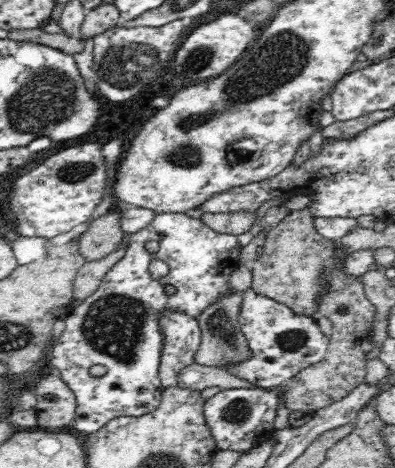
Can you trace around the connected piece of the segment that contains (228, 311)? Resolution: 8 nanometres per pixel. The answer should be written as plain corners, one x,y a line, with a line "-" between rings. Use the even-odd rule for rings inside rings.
240,265
231,272
229,276
229,289
227,296
220,298
209,305
199,316
197,322
201,327
200,348
197,350
193,361
198,364
223,367
227,364
237,364
251,358
251,347
248,345
246,336
241,332
238,321
240,304
242,303
242,292
252,286
251,268

